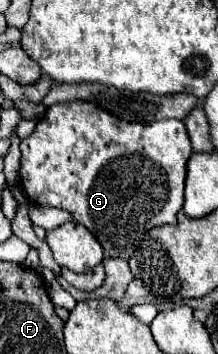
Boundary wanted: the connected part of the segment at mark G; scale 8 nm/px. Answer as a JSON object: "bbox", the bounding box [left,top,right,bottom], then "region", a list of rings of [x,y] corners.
{"bbox":[19,101,193,259],"region":[[[69,101],[69,103],[55,103],[53,107],[47,109],[45,117],[37,123],[35,131],[21,139],[21,169],[19,169],[19,185],[21,189],[27,193],[31,203],[37,205],[49,205],[49,207],[59,207],[65,209],[69,213],[73,213],[75,221],[85,225],[95,239],[101,243],[103,251],[107,257],[121,257],[121,259],[129,259],[135,253],[135,241],[133,241],[133,233],[145,233],[151,227],[157,225],[177,225],[177,213],[183,207],[183,187],[185,187],[185,177],[187,177],[187,161],[193,153],[191,149],[191,141],[187,137],[187,129],[183,125],[183,121],[175,121],[175,119],[163,119],[163,121],[153,121],[153,123],[131,123],[131,121],[123,121],[115,115],[111,115],[109,111],[105,111],[99,105],[93,105],[91,101]]]}

